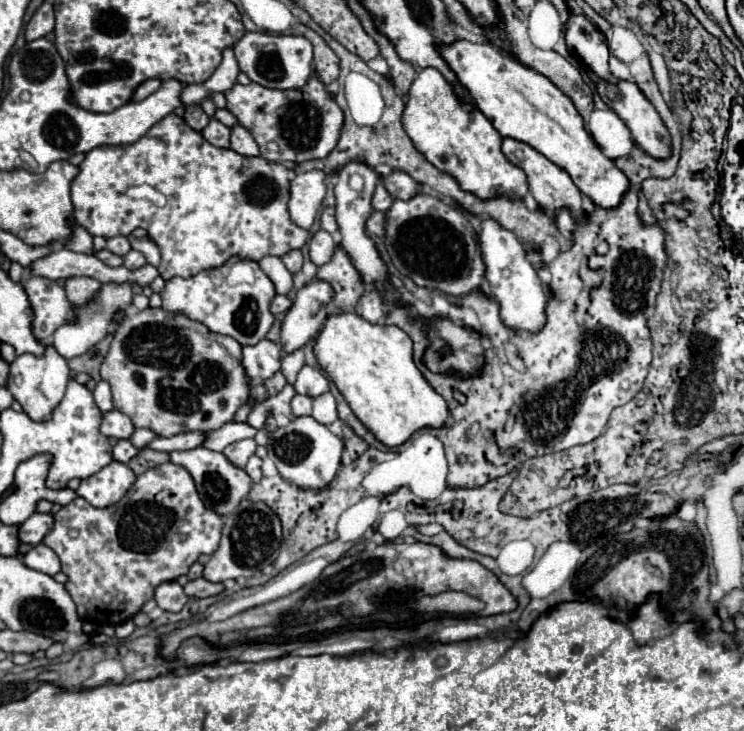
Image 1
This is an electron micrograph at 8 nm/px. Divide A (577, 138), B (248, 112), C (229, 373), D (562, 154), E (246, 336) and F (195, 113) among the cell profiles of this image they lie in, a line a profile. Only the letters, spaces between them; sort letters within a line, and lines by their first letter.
A D
B
C
E
F

